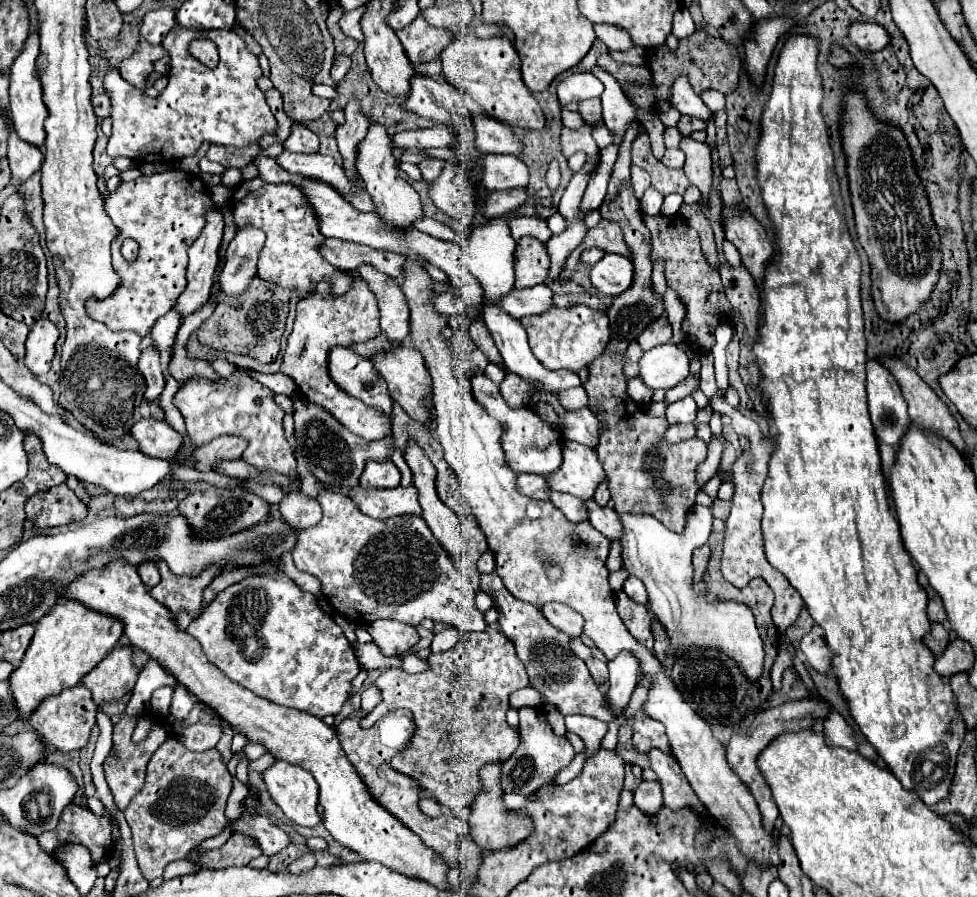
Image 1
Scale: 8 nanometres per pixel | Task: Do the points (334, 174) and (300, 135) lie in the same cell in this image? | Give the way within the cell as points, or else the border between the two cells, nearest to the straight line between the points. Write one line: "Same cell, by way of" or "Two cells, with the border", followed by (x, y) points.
Two cells, with the border (285, 150), (301, 154), (312, 154), (319, 152)

